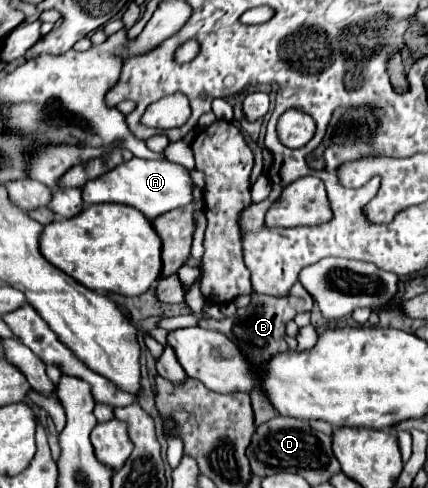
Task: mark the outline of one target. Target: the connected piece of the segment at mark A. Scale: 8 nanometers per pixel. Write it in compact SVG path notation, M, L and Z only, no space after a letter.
M132 158L132 160L116 166L116 170L110 170L108 174L94 178L92 182L86 182L82 190L84 190L84 204L86 206L100 204L100 202L128 204L128 206L140 210L148 220L156 218L168 210L182 208L192 202L190 172L184 166L172 164L168 160Z

